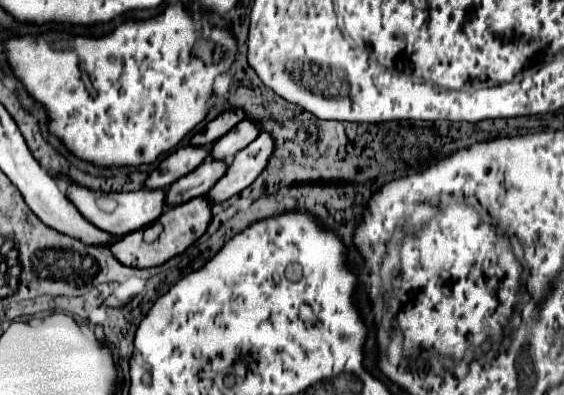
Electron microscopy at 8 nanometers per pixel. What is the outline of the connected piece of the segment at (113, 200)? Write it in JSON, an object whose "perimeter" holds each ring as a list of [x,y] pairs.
{"perimeter":[[[57,174],[57,180],[65,182],[67,198],[75,208],[81,212],[85,220],[95,224],[99,230],[113,234],[115,238],[123,236],[125,232],[135,232],[145,226],[151,226],[157,216],[163,212],[163,192],[165,190],[137,190],[137,192],[101,192],[87,186],[73,182],[67,174]]]}

